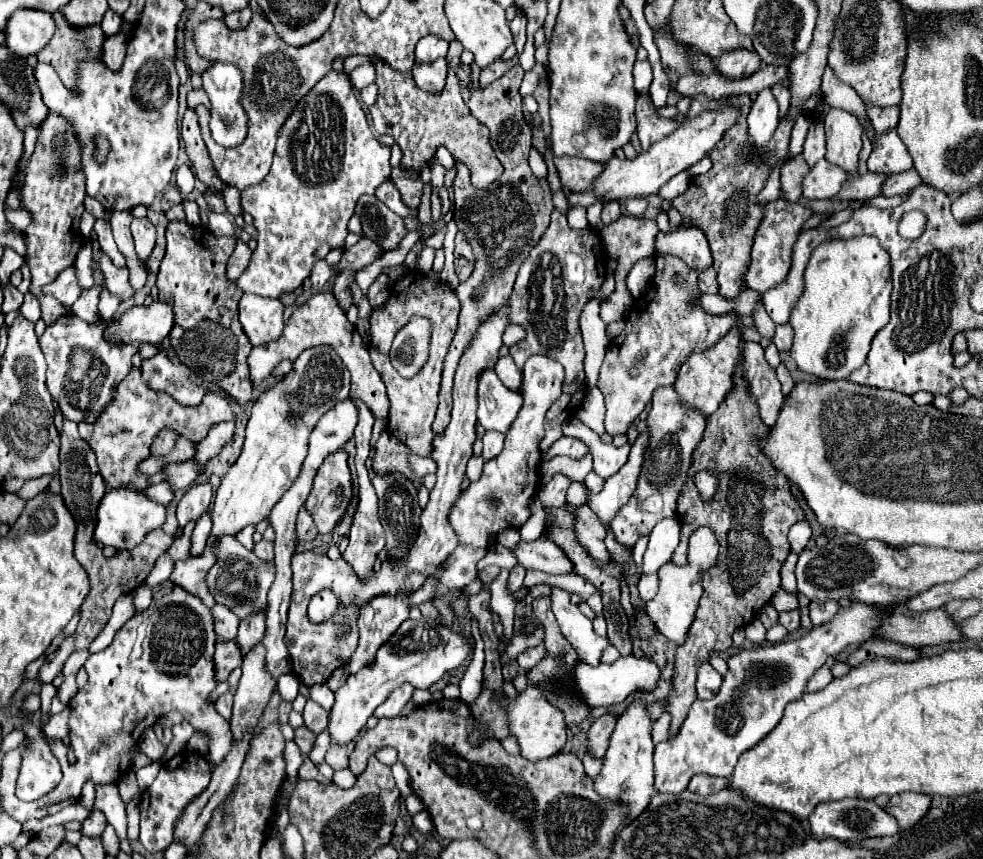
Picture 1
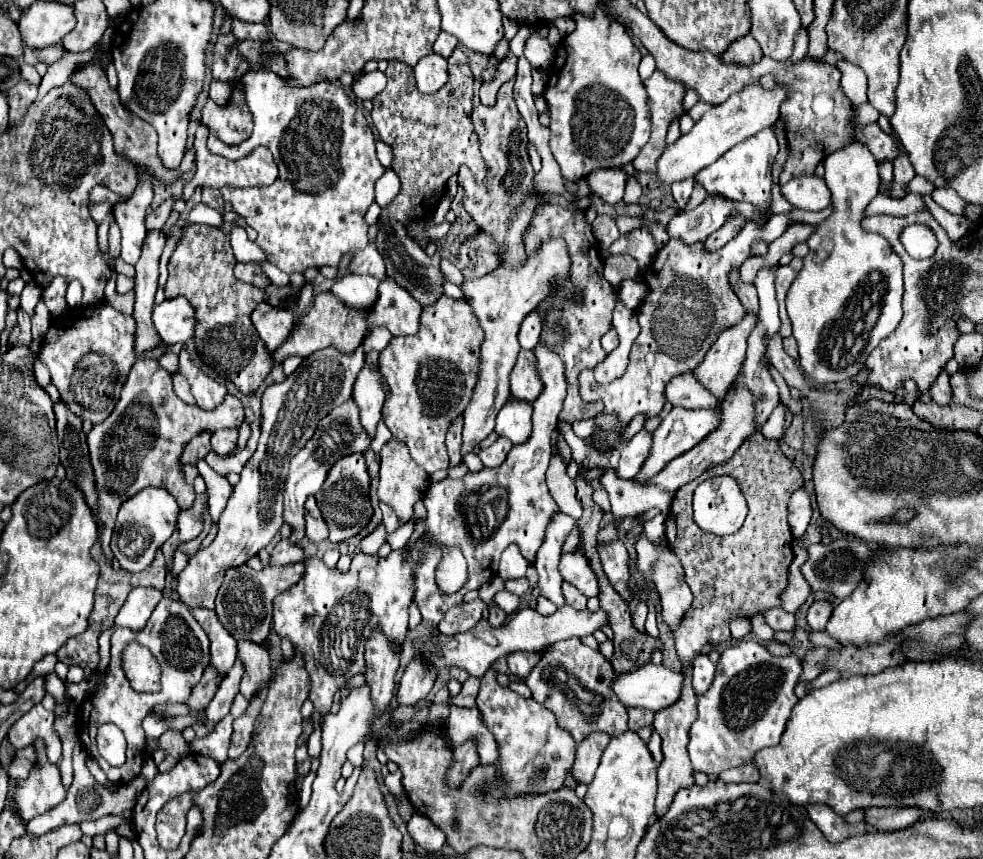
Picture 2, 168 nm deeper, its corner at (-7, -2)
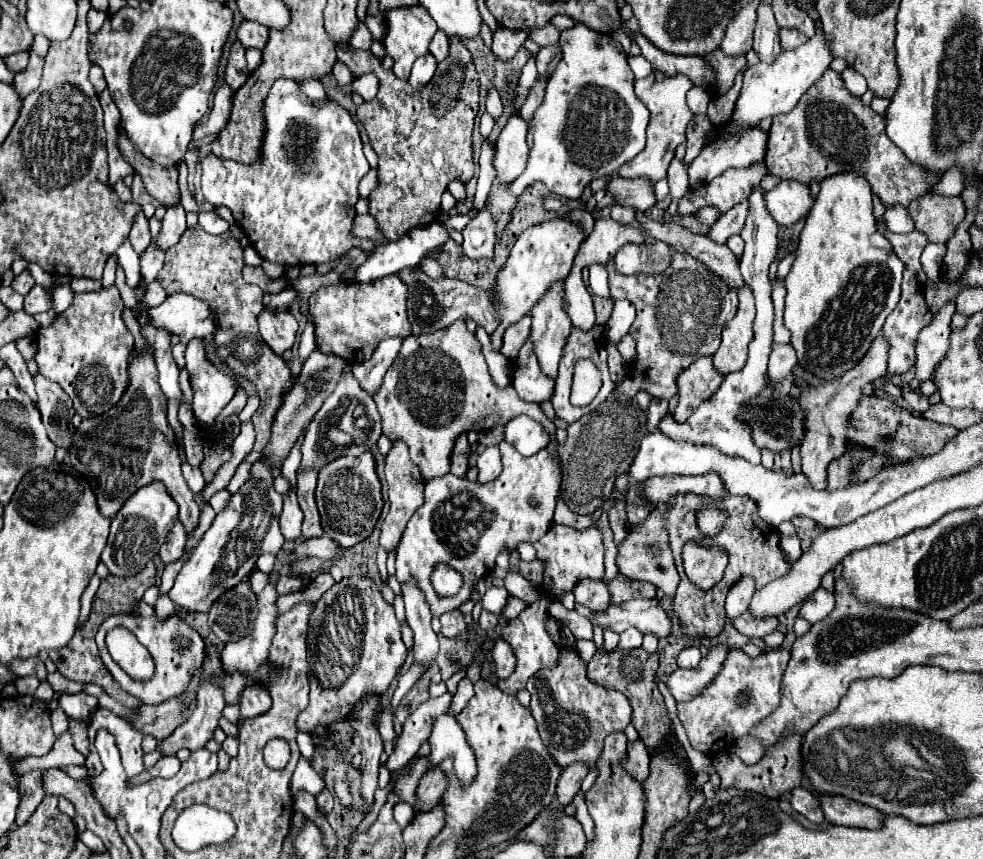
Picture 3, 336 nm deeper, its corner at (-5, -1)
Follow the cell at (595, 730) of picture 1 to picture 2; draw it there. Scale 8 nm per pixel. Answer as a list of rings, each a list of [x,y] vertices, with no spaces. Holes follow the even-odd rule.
[[[592,732],[588,738],[584,738],[578,744],[576,762],[572,766],[572,772],[574,772],[578,782],[586,782],[586,784],[592,782],[592,778],[596,774],[596,766],[600,764],[600,754],[604,752],[608,742],[610,742],[608,734]]]

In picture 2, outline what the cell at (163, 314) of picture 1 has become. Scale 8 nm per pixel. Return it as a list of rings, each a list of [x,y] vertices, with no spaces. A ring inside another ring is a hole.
[[[184,296],[164,300],[154,308],[152,322],[166,346],[172,346],[176,342],[184,344],[186,340],[192,338],[194,332],[194,322],[196,322],[194,308]]]

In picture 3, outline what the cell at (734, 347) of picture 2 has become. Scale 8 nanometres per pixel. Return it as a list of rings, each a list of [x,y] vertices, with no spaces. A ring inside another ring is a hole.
[[[748,285],[742,287],[742,291],[738,291],[738,313],[732,321],[728,321],[728,325],[722,331],[722,345],[714,355],[714,367],[728,375],[736,369],[742,369],[746,359],[748,359],[748,343],[752,341],[752,323],[754,323],[754,295],[752,289]]]

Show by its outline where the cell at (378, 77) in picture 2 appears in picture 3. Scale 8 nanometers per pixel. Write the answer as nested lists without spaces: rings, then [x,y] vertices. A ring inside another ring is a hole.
[[[362,75],[352,81],[352,91],[356,91],[364,101],[372,101],[378,93],[378,79],[374,75]]]

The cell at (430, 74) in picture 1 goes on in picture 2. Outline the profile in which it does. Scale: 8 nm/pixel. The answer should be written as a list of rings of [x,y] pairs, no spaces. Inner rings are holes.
[[[428,54],[424,56],[416,66],[414,66],[414,76],[416,76],[416,86],[420,92],[436,92],[448,82],[448,68],[446,60],[440,58],[438,54]]]

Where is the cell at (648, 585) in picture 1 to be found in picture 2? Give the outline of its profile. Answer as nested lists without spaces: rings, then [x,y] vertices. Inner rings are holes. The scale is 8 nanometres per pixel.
[[[638,602],[638,606],[634,608],[634,614],[632,614],[632,620],[634,620],[634,626],[638,630],[644,628],[644,620],[646,620],[646,614],[648,614],[648,606],[646,602]]]

